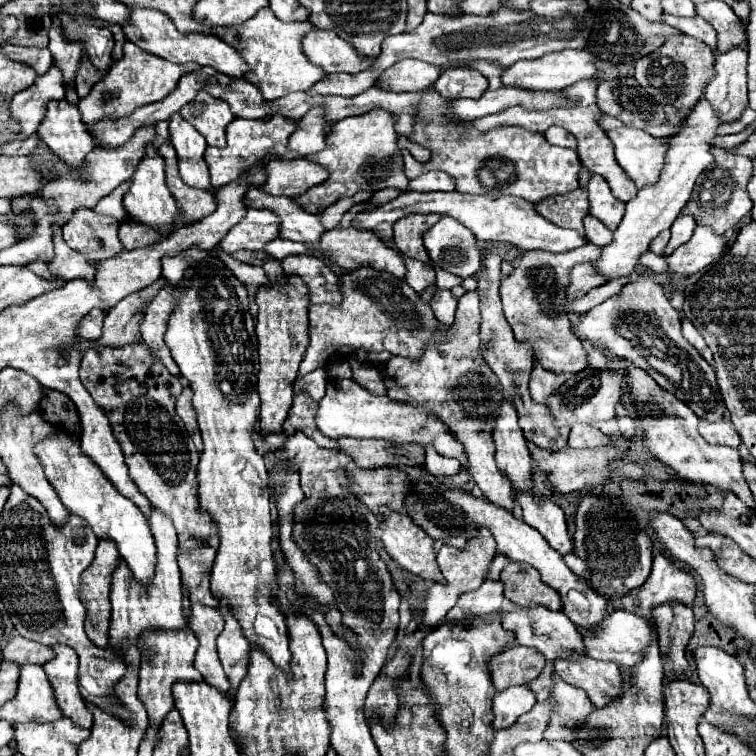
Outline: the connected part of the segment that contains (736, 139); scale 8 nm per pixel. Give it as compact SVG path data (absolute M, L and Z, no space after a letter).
M743 130L739 132L737 136L719 136L719 138L713 138L713 146L723 146L723 148L733 148L737 144L741 144L743 140L747 140L751 134L751 130Z

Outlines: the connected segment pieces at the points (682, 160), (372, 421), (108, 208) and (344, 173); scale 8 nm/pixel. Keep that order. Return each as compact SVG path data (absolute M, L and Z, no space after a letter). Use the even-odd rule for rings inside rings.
M701 98L699 104L691 110L691 114L687 118L687 126L675 138L671 138L671 146L667 150L665 168L661 172L659 182L653 184L653 186L645 186L643 190L637 192L637 198L627 202L625 216L619 224L619 228L613 234L613 242L609 246L603 246L601 248L601 258L597 262L593 262L595 268L603 276L617 278L617 276L633 274L639 256L649 248L651 240L659 232L671 228L671 224L675 222L675 218L679 216L679 212L687 204L687 200L693 192L697 176L705 170L707 164L713 162L713 156L709 152L711 150L709 140L715 136L715 130L719 126L721 126L721 122L717 120L717 116L711 110L709 102L705 98Z
M331 380L325 398L319 402L315 416L317 428L329 438L383 438L393 444L419 444L423 448L435 446L441 456L457 458L463 468L467 468L467 454L461 442L451 434L449 426L443 424L435 414L423 406L411 406L403 402L393 402L387 394L375 396L355 380Z
M123 182L123 184L117 186L111 194L107 194L105 198L101 198L99 204L95 206L95 212L97 212L97 214L103 214L103 216L113 216L113 218L117 218L119 222L127 220L129 216L125 214L125 208L121 206L121 198L125 196L125 190L129 190L129 182Z
M373 110L365 116L351 116L335 122L333 132L327 136L327 148L311 156L311 160L319 162L329 170L329 178L327 182L295 198L297 204L309 214L317 214L319 210L327 208L339 198L353 196L357 190L361 190L361 186L357 186L353 180L353 176L359 172L369 182L369 190L373 192L383 188L397 188L403 192L405 186L409 186L409 180L403 174L403 154L397 148L397 140L399 140L399 134L395 132L393 114L389 114L387 110ZM393 154L395 154L395 164L393 164ZM319 202L321 206L317 206Z

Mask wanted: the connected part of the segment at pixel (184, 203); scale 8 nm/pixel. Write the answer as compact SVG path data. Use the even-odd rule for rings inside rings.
M161 144L157 148L157 154L161 154L161 158L165 160L165 178L167 178L167 188L173 194L177 208L181 210L181 218L173 224L177 226L185 226L193 220L201 220L207 214L213 214L217 204L211 192L207 190L197 190L187 186L181 176L179 176L179 168L177 168L177 154L173 150L171 144Z

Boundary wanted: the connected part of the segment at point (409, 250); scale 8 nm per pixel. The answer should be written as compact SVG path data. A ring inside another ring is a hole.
M409 214L401 218L395 224L395 248L405 256L419 260L427 266L433 266L429 262L429 254L421 242L425 230L429 230L441 216L439 214Z

